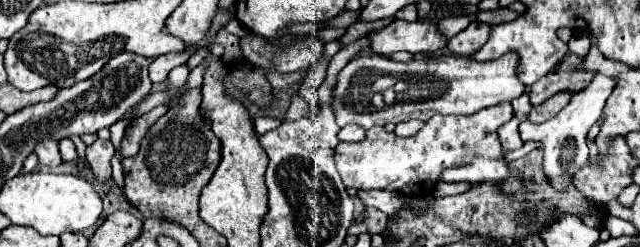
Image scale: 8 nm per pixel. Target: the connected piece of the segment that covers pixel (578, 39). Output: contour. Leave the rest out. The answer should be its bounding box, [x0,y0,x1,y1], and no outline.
[567,33,591,57]

